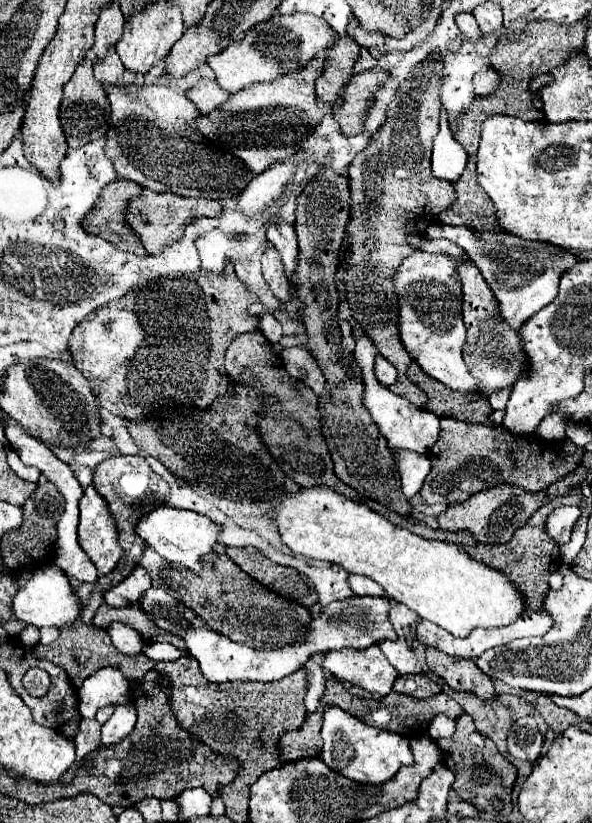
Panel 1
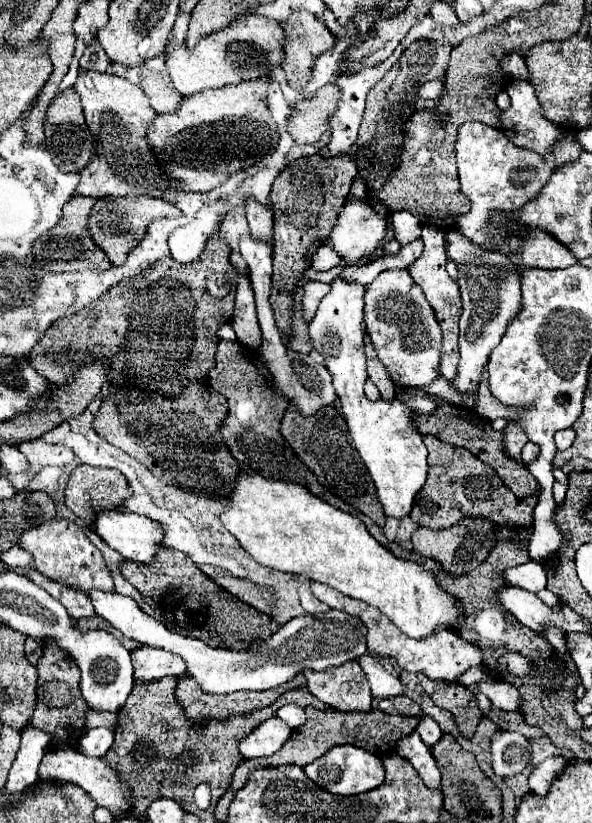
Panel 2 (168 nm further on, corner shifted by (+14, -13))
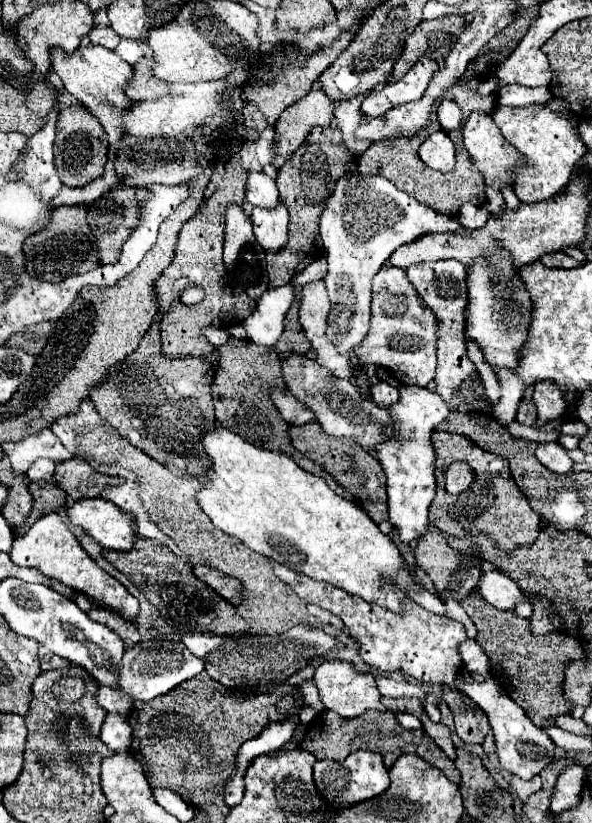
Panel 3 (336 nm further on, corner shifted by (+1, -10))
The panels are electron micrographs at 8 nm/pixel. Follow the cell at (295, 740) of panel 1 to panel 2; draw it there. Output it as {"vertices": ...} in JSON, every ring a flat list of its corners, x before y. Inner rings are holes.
{"vertices":[[305,708,305,714,307,714,307,722,291,732,289,740,281,746,279,752,265,756,265,758,251,758,251,760,241,762,241,766,233,774,233,782,231,782,233,790,239,790,245,784,245,780,249,780,251,772,257,768,273,768,273,766,281,766,281,764,297,764,303,768,309,762,313,762,315,758,323,756,335,744,353,744,353,746,369,750,375,756,387,756,395,750,397,740,411,734,417,728,419,720,423,718,423,716,395,716,395,714,385,714,379,710,337,712,337,710]]}

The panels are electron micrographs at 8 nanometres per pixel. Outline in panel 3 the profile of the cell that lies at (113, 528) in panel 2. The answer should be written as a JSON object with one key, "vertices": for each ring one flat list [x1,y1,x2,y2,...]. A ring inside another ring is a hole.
{"vertices":[[78,499,72,505,68,501,66,515,104,549,124,551,136,539,134,517,106,499]]}

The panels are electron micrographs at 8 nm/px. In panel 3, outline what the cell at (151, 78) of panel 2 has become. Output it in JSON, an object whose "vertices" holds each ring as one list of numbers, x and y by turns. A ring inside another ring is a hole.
{"vertices":[[142,57,140,61,136,61,132,65,134,75,124,87,124,93,132,101,152,101,152,99,168,93,168,83,156,79,152,75,152,67,154,67,154,63,150,57]]}

